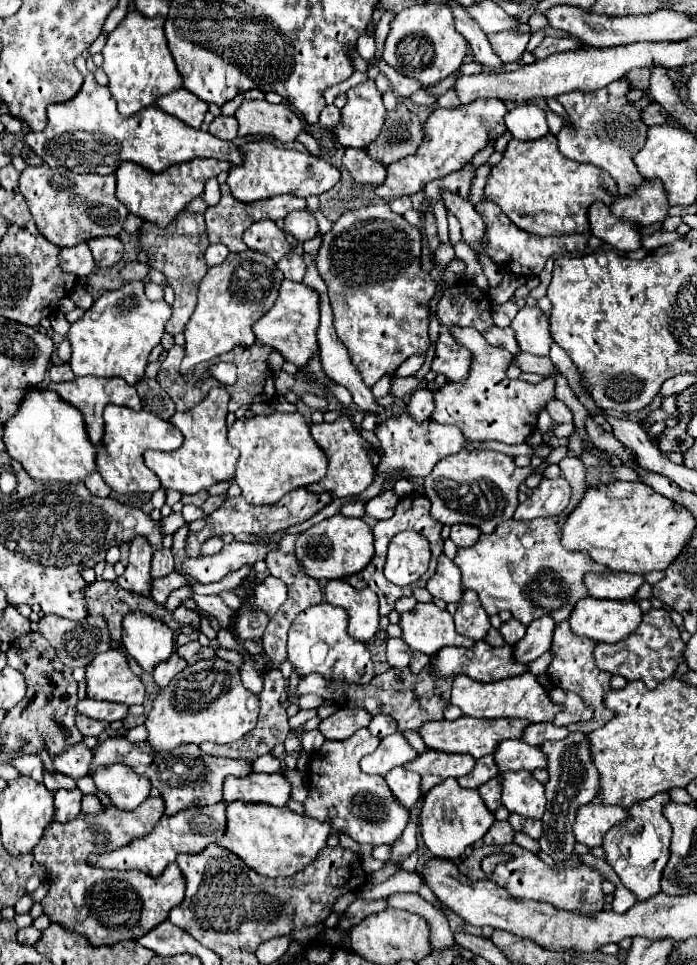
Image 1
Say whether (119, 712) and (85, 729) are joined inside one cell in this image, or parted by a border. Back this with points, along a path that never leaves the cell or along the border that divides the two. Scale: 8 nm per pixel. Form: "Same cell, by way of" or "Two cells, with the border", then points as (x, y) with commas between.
Two cells, with the border (78, 713), (82, 714), (83, 716), (87, 716), (87, 718), (94, 718), (95, 720), (102, 720), (110, 723)

